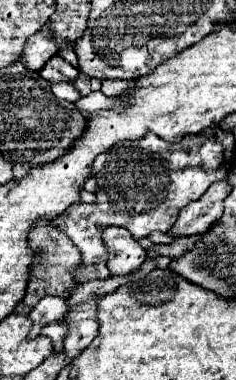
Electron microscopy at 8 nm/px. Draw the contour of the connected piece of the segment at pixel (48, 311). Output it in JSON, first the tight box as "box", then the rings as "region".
{"box":[28,295,66,339],"region":[[[46,295],[38,301],[36,307],[30,309],[28,313],[28,319],[32,321],[32,329],[30,329],[30,339],[38,337],[40,335],[40,329],[52,321],[58,321],[62,319],[66,311],[66,301],[62,297],[52,297],[52,295]]]}

